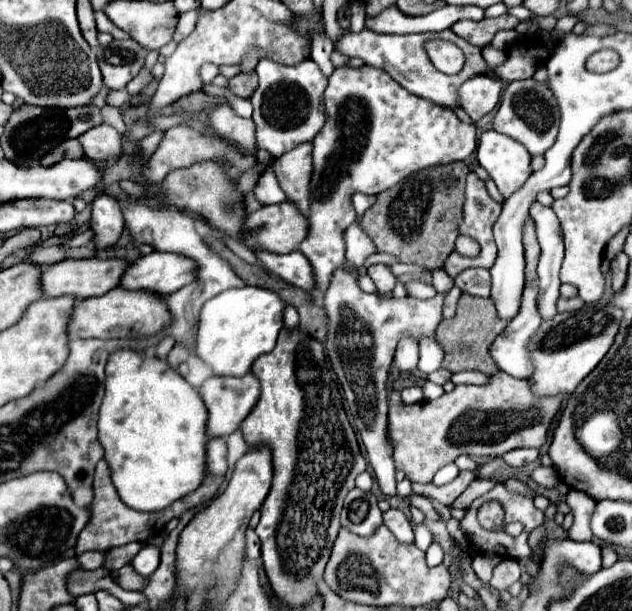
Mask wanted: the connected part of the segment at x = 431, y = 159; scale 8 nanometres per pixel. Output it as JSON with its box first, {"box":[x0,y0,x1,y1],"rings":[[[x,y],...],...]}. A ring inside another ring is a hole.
{"box":[299,65,477,303],"rings":[[[363,65],[359,69],[339,67],[329,77],[325,87],[325,125],[313,139],[313,175],[311,175],[311,209],[307,215],[309,231],[301,241],[299,251],[311,261],[317,285],[309,295],[315,303],[323,301],[325,289],[329,287],[331,275],[345,261],[345,229],[357,219],[351,197],[353,193],[371,193],[377,195],[385,189],[391,189],[397,181],[405,179],[417,169],[447,165],[453,161],[465,161],[477,147],[475,143],[475,125],[461,123],[453,111],[417,97],[405,91],[397,81],[393,81],[385,71]]]}

